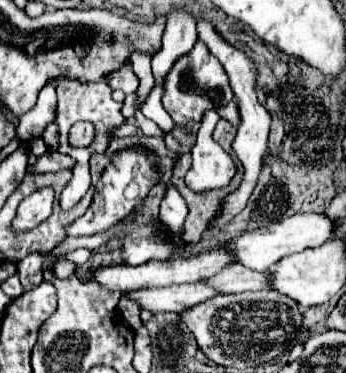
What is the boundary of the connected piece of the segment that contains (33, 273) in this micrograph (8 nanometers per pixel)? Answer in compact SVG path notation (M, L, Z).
M40 252L26 256L24 260L16 264L16 268L18 268L18 276L20 276L24 292L34 290L34 286L40 286L42 282L42 254Z

